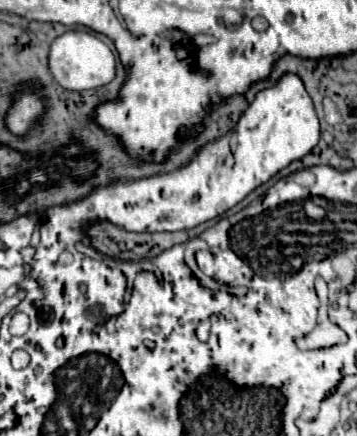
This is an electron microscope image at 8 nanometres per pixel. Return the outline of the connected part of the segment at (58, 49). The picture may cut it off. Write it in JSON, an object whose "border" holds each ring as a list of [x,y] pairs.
{"border":[[[67,31],[51,45],[49,69],[61,87],[71,91],[85,91],[111,83],[117,73],[117,61],[113,51],[95,35],[89,35],[85,31]]]}

